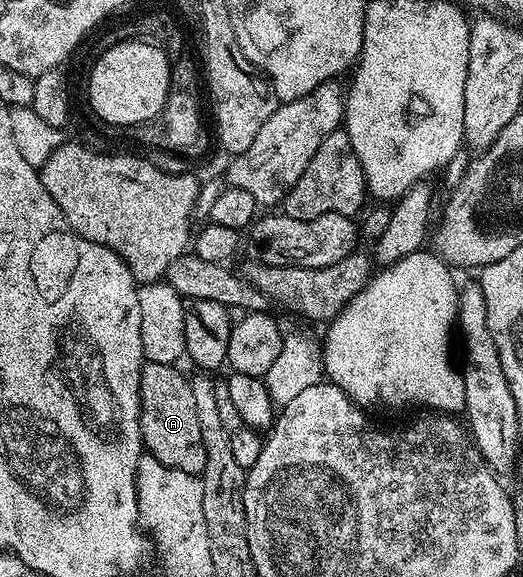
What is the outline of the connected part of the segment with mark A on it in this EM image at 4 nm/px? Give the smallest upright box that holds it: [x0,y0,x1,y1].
[141,363,205,477]

